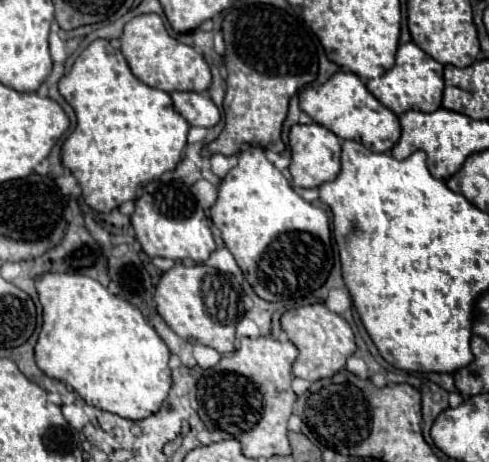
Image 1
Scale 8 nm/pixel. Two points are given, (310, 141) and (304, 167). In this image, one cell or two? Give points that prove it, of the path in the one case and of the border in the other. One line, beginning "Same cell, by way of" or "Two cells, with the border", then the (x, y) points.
Same cell, by way of (314, 157)

